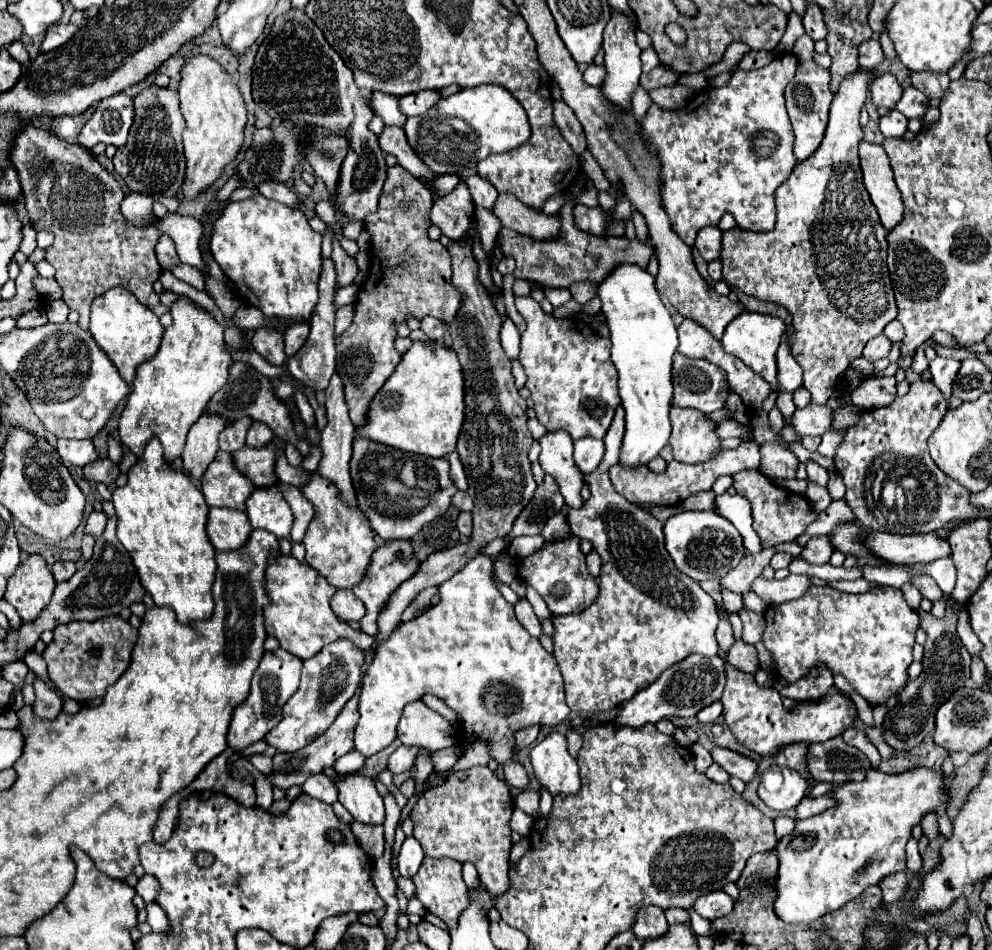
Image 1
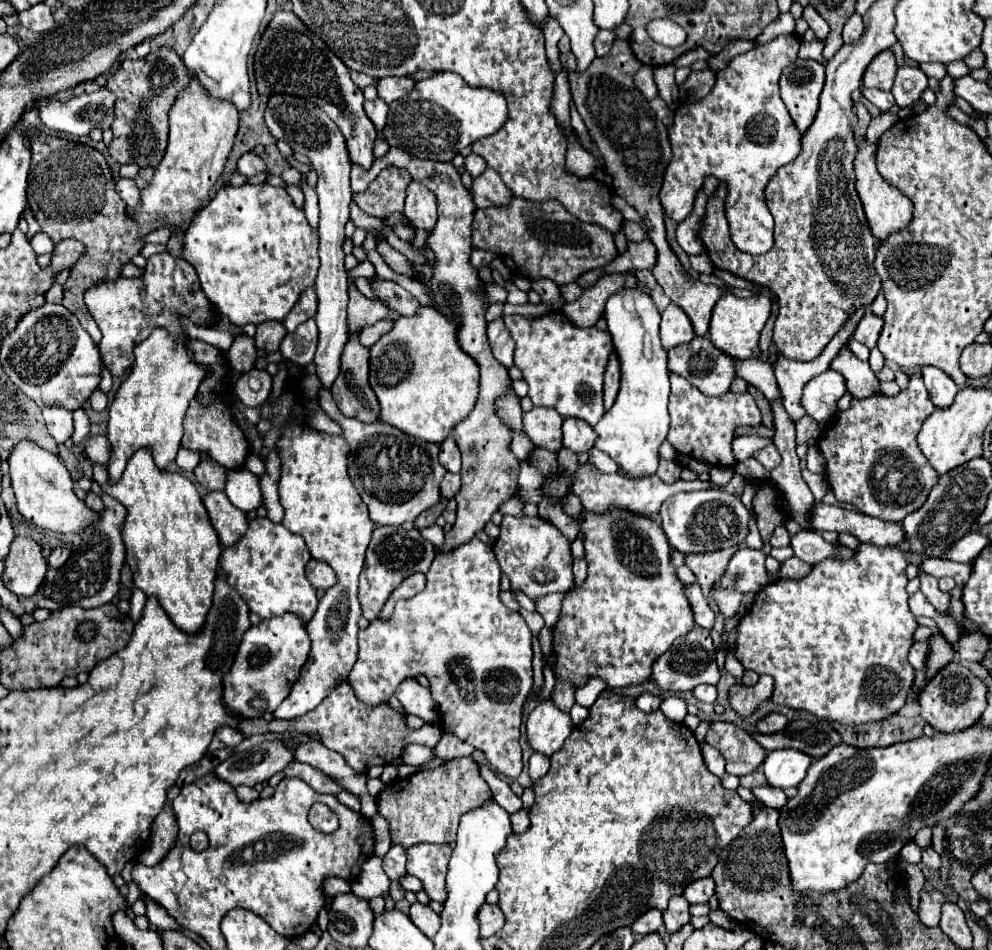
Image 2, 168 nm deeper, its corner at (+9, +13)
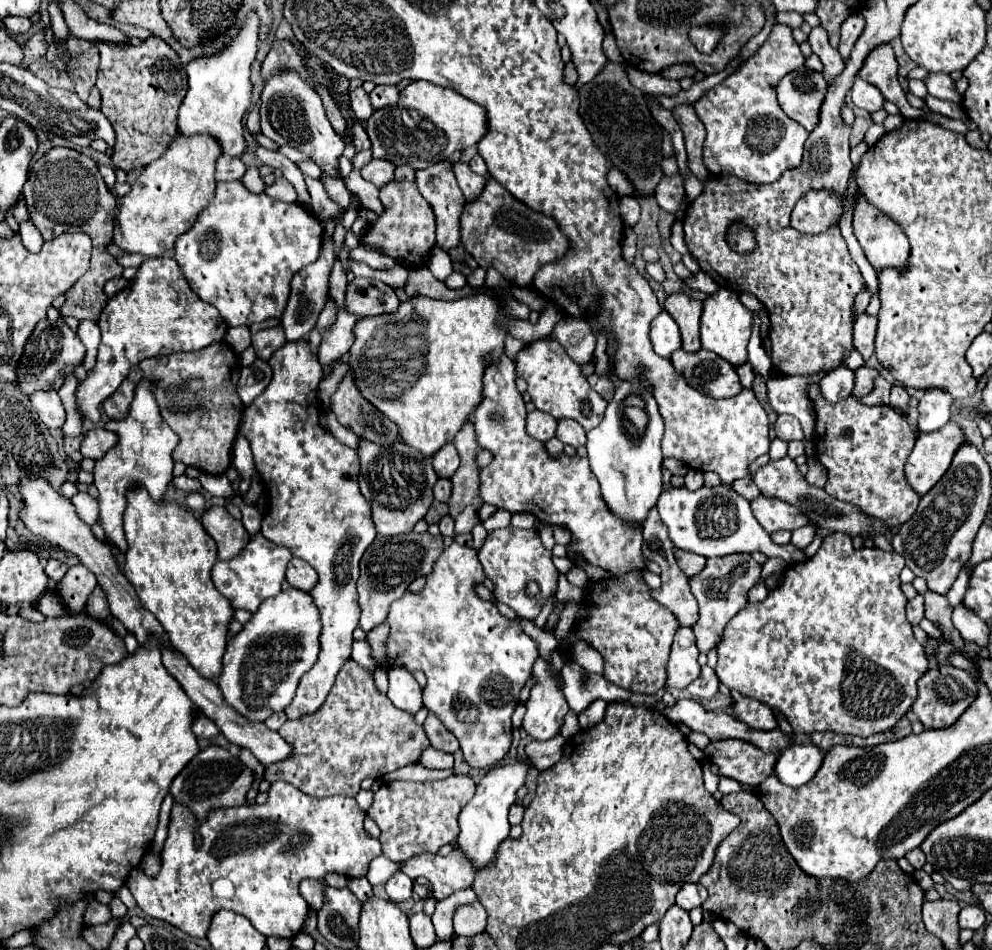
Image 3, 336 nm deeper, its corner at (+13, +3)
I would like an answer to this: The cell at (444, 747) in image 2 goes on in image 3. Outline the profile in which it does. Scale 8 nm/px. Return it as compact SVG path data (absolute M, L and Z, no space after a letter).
M429 713L423 727L425 727L425 733L431 737L429 739L431 747L445 751L445 753L455 753L459 749L459 741L455 739L455 735L449 733L449 729L433 713Z

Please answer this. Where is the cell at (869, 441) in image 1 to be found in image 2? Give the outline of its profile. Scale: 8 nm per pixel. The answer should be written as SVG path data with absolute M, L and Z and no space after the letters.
M909 373L909 387L897 397L877 393L862 400L852 399L849 409L837 415L837 419L827 425L819 439L819 449L827 459L827 481L837 501L851 503L865 515L897 523L903 521L909 513L917 511L939 481L939 473L929 465L927 457L917 445L917 433L923 425L923 419L927 419L933 409L935 405L931 403L919 373Z

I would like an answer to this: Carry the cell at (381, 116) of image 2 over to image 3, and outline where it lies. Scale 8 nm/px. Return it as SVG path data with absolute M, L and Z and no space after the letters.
M357 87L353 91L349 91L349 101L351 101L351 111L355 117L367 121L369 113L373 113L373 105L367 97L367 93L363 91L363 87Z

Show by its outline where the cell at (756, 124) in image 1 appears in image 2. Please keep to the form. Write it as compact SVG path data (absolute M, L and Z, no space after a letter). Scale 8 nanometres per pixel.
M791 33L733 57L725 69L717 71L717 81L709 95L677 109L669 127L673 157L659 191L665 215L675 223L681 223L691 213L703 181L717 177L727 185L725 213L735 245L751 255L767 253L773 247L773 215L765 201L765 187L779 167L799 155L801 141L779 97L779 75L797 59L799 45L801 39Z

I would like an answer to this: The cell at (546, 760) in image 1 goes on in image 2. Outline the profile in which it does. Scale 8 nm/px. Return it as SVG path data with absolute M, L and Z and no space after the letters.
M541 701L527 719L527 741L535 753L553 757L573 731L569 713L559 711L553 701Z

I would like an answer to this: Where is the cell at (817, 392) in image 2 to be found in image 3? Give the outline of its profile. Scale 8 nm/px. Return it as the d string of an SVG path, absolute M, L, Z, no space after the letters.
M841 365L841 367L829 371L829 373L819 381L823 397L825 397L827 401L831 401L831 403L837 403L837 401L849 397L851 391L853 391L853 379L855 379L855 371L851 371L851 369L845 367L845 365Z

